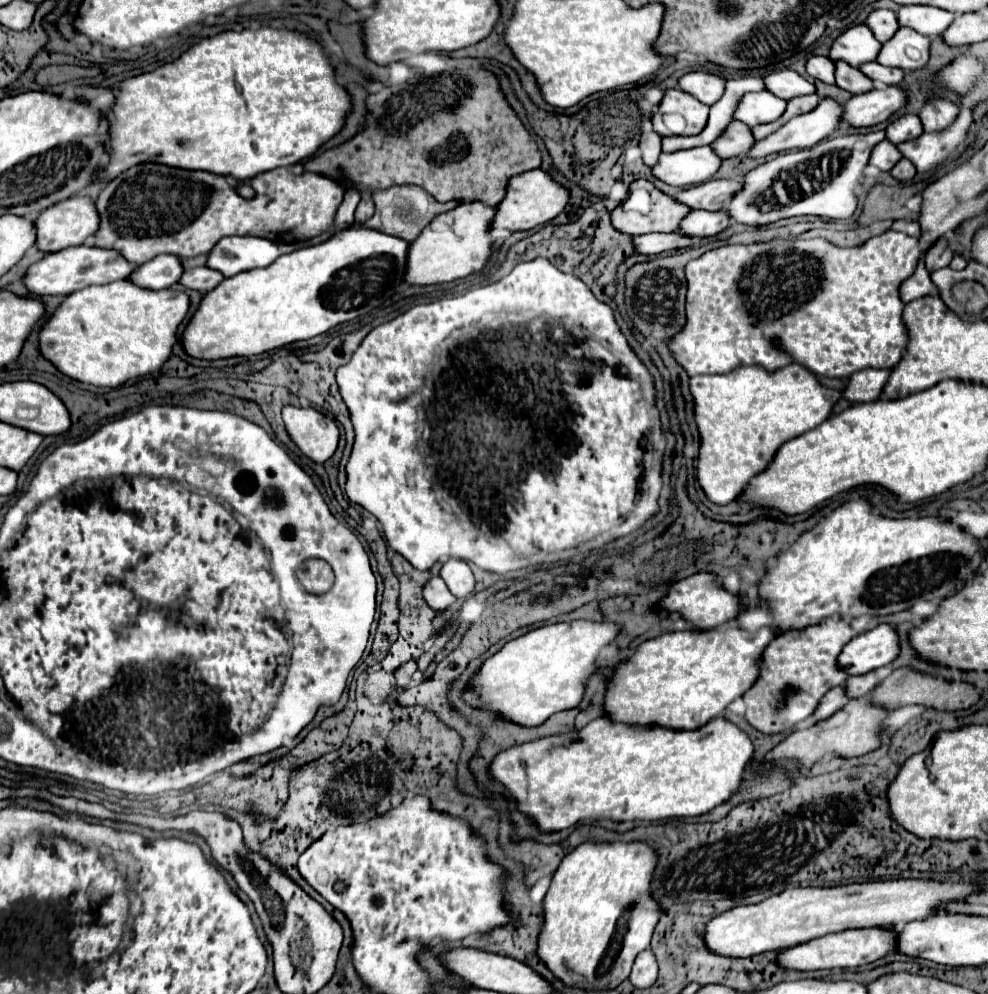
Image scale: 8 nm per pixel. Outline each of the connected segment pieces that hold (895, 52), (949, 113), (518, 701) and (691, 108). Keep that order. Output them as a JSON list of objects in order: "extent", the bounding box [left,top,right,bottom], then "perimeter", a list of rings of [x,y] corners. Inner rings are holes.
[{"extent":[878,28,930,70],"perimeter":[[[900,28],[880,50],[878,62],[884,66],[898,66],[902,70],[918,70],[926,66],[930,50],[930,38],[914,32],[912,28]]]},{"extent":[918,98,960,132],"perimeter":[[[938,98],[938,100],[928,100],[918,116],[922,120],[924,132],[942,132],[956,120],[958,112],[960,112],[958,106]]]},{"extent":[464,620,622,726],"perimeter":[[[572,620],[534,628],[490,656],[472,678],[472,690],[464,698],[472,706],[486,704],[512,722],[540,726],[552,714],[576,708],[582,702],[586,678],[598,668],[596,656],[622,634],[622,626],[612,620]]]},{"extent":[652,90,708,136],"perimeter":[[[666,90],[658,114],[652,116],[660,136],[694,136],[708,120],[708,106],[684,90]]]}]

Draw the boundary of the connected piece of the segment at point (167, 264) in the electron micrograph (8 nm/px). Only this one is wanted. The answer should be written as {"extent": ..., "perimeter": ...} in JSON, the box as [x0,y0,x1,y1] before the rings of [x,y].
{"extent":[128,254,184,290],"perimeter":[[[160,254],[152,258],[148,264],[142,264],[132,272],[128,280],[136,280],[142,288],[152,288],[152,290],[162,290],[174,286],[184,272],[182,258],[174,254]]]}

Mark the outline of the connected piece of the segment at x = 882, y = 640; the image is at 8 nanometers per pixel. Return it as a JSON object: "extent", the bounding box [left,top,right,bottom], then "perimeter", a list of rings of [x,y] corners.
{"extent":[838,624,900,676],"perimeter":[[[880,624],[874,630],[858,634],[838,656],[840,668],[858,676],[894,662],[900,654],[898,630],[892,624]]]}

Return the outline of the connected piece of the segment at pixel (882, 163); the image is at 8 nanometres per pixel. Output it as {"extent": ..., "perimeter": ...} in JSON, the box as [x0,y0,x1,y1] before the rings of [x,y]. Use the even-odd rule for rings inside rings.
{"extent":[870,140,902,170],"perimeter":[[[882,140],[874,148],[874,152],[870,156],[870,164],[874,164],[880,170],[892,170],[900,158],[902,158],[900,150],[896,146],[892,146],[888,140]]]}

